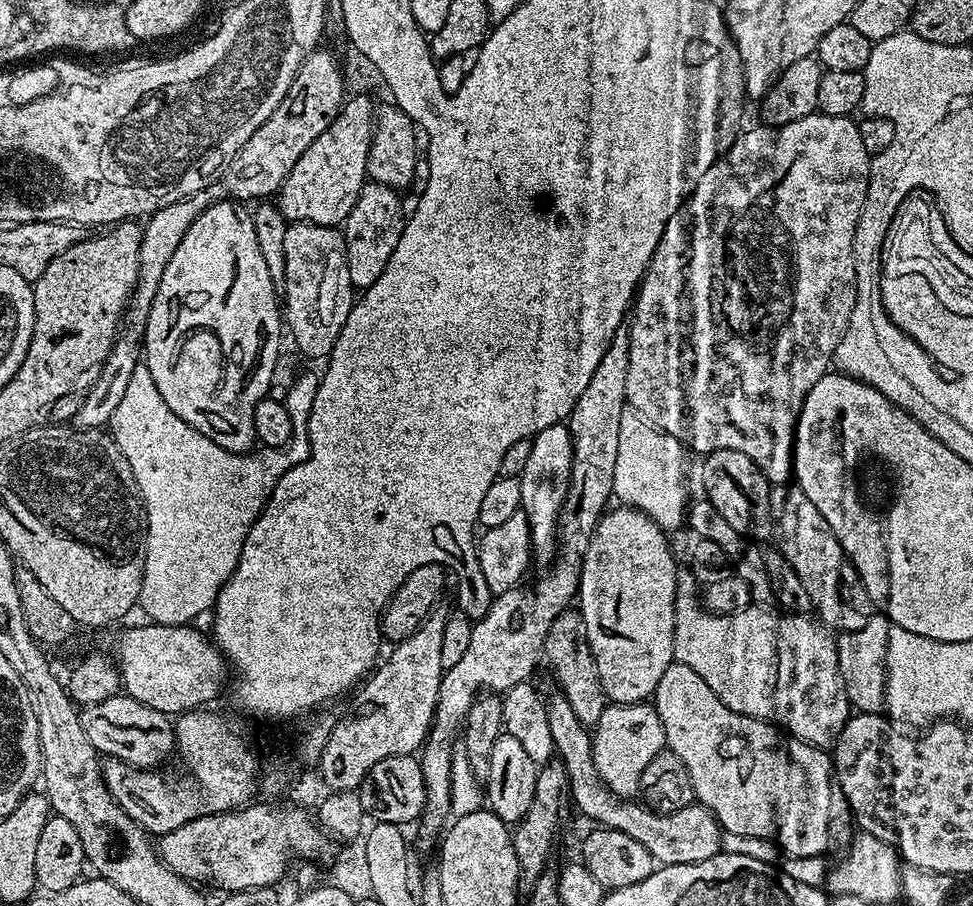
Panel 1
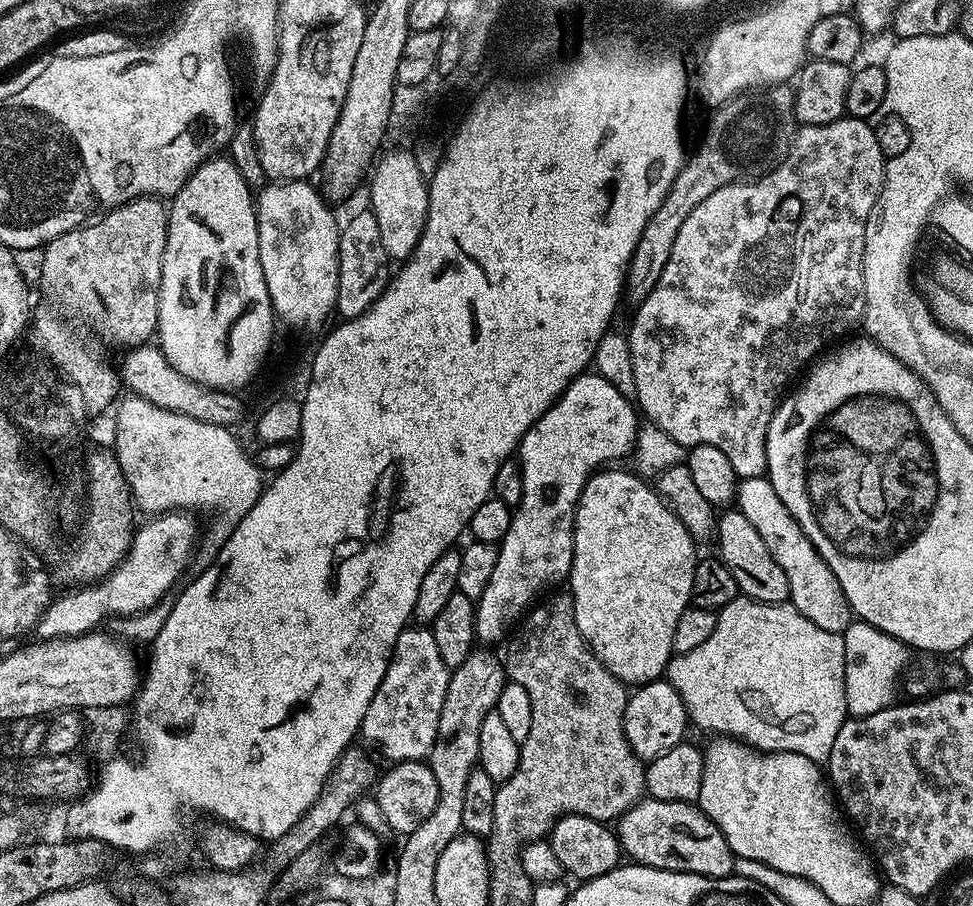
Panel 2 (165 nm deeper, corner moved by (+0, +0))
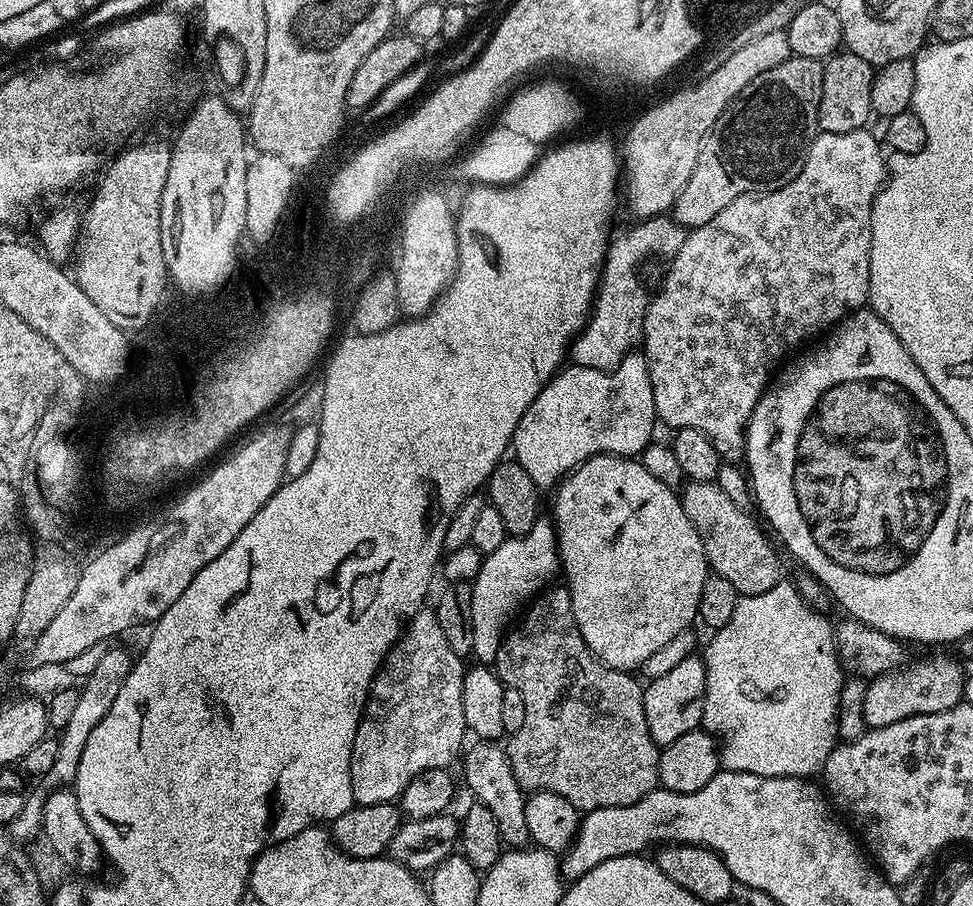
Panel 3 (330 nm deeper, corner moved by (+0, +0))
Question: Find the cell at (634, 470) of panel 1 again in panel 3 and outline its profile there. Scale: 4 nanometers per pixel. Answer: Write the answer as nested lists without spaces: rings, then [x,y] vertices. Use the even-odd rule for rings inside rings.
[[[668,214],[641,219],[636,222],[633,228],[628,228],[625,232],[618,232],[611,237],[608,250],[604,254],[604,267],[600,270],[600,278],[591,313],[584,327],[580,329],[570,345],[571,363],[582,368],[614,369],[624,361],[625,356],[635,349],[632,348],[635,344],[637,347],[638,341],[644,334],[644,315],[648,309],[650,299],[649,293],[644,293],[644,284],[640,281],[640,267],[643,266],[644,260],[658,255],[659,252],[665,258],[675,256],[686,235],[686,229],[675,223],[671,215]]]

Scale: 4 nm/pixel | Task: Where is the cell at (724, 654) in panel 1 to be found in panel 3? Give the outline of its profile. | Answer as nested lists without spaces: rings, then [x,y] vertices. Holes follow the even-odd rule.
[[[781,582],[776,584],[766,594],[740,596],[734,606],[734,614],[726,626],[715,629],[711,633],[712,641],[708,649],[702,652],[704,669],[706,670],[706,702],[704,703],[704,731],[711,732],[718,741],[718,764],[721,769],[730,772],[745,772],[759,776],[798,776],[812,778],[823,769],[826,758],[830,758],[833,748],[838,743],[838,718],[840,717],[840,691],[846,679],[846,673],[840,663],[840,656],[836,652],[836,633],[822,611],[812,607],[800,596],[795,583]]]

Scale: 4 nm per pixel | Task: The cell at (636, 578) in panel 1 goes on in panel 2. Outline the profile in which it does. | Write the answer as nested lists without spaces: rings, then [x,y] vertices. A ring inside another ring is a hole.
[[[597,471],[588,477],[576,507],[576,525],[574,526],[574,550],[572,551],[572,571],[570,573],[570,595],[574,602],[574,618],[578,622],[578,630],[584,636],[584,643],[610,670],[610,674],[617,676],[625,686],[639,686],[648,684],[651,680],[659,680],[665,675],[668,661],[674,655],[672,643],[674,642],[675,626],[682,612],[692,604],[692,587],[694,586],[694,570],[698,559],[697,541],[678,522],[678,518],[657,494],[655,487],[647,479],[641,478],[635,471],[629,472],[604,472]]]

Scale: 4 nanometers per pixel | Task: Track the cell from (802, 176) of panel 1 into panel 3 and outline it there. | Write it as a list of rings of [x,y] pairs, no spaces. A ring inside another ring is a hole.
[[[867,127],[850,130],[842,134],[833,132],[820,132],[808,151],[806,162],[798,174],[786,186],[773,192],[762,192],[751,196],[743,196],[726,210],[721,210],[702,226],[691,229],[685,235],[682,246],[671,257],[668,273],[660,284],[660,289],[648,301],[648,309],[644,315],[644,334],[642,337],[642,355],[648,363],[650,382],[654,386],[654,406],[661,425],[669,424],[672,430],[689,428],[702,430],[710,442],[714,442],[714,450],[718,450],[721,461],[740,462],[745,459],[744,438],[748,435],[748,419],[754,414],[754,406],[762,398],[764,389],[769,387],[774,373],[777,371],[776,363],[787,354],[791,348],[799,346],[803,340],[816,336],[820,331],[831,329],[839,325],[841,319],[868,304],[870,294],[870,218],[872,217],[872,204],[876,196],[886,183],[886,164],[884,156],[880,153],[882,144],[868,133]]]

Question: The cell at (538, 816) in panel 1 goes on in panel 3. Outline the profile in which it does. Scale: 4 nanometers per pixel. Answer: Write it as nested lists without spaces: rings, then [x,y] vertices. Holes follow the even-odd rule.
[[[549,587],[527,605],[524,621],[505,635],[496,655],[496,675],[506,686],[522,694],[526,706],[522,727],[507,737],[510,769],[524,790],[562,794],[581,813],[599,808],[628,808],[659,783],[660,748],[651,738],[646,723],[644,688],[631,671],[609,668],[591,652],[576,625],[571,594],[567,587],[556,587]]]

